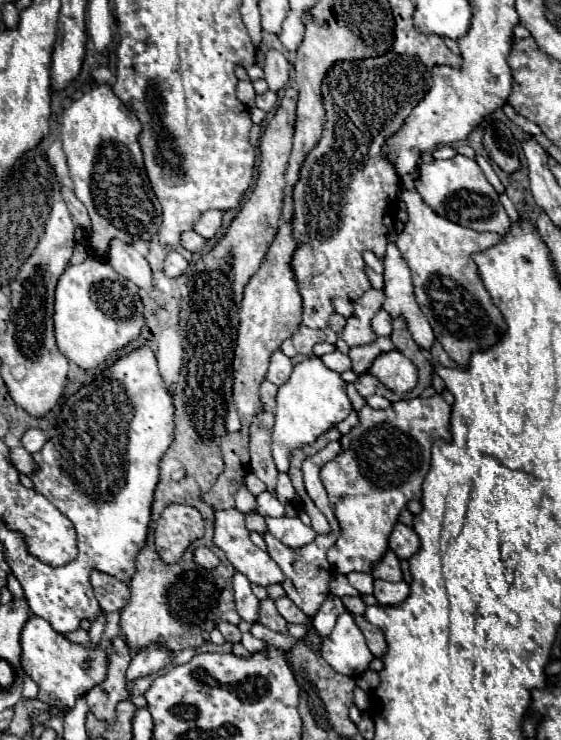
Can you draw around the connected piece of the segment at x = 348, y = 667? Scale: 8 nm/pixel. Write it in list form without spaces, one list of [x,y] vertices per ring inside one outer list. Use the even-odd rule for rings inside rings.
[[[348,611],[338,617],[332,635],[322,643],[320,653],[332,669],[354,679],[360,677],[374,659],[366,639],[362,637],[362,631],[354,621],[354,615]]]

